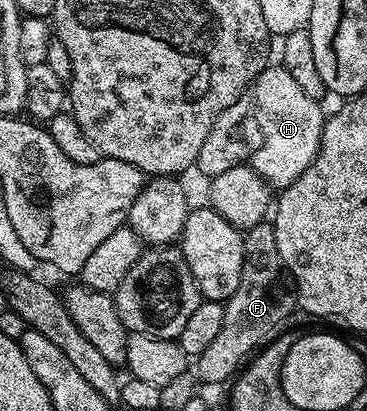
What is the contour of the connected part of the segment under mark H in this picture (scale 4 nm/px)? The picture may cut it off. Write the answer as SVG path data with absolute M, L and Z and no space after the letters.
M269 65L264 72L256 78L254 86L250 91L250 99L254 104L254 119L260 126L260 135L264 138L264 143L256 147L256 152L251 152L250 165L262 177L269 188L283 189L289 187L306 169L315 161L316 154L320 151L320 138L324 132L324 120L326 111L320 108L321 104L314 97L306 97L306 93L298 86L298 81L290 77L290 73L283 65Z

